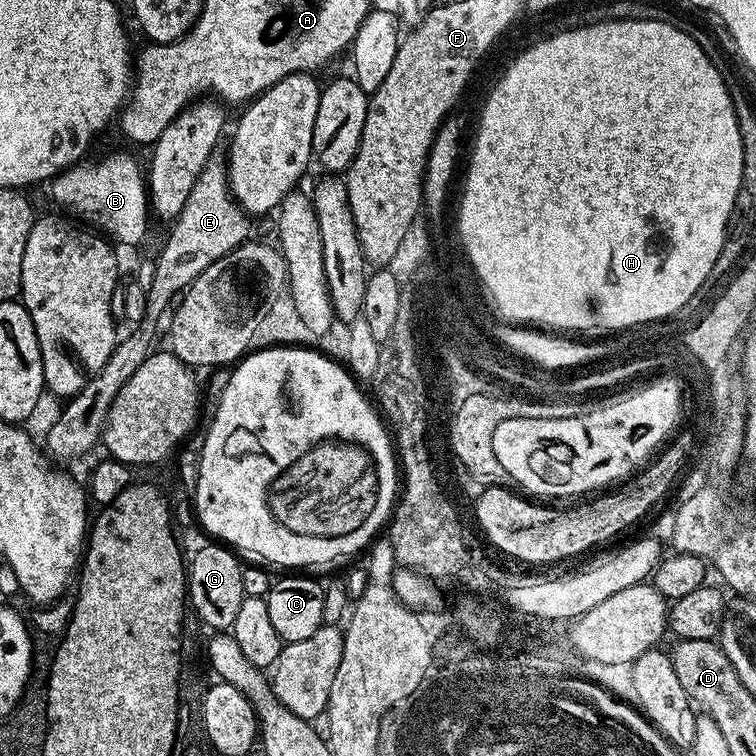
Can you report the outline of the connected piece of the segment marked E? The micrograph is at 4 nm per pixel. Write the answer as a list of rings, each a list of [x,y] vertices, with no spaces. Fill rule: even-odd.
[[[219,158],[208,160],[202,174],[198,174],[194,182],[194,190],[190,190],[190,198],[186,198],[186,206],[182,206],[171,223],[172,230],[159,256],[155,257],[154,280],[148,293],[149,307],[155,311],[162,309],[164,302],[183,293],[218,258],[245,243],[250,236],[248,220],[250,221],[249,213],[237,204],[228,188],[227,163]]]

